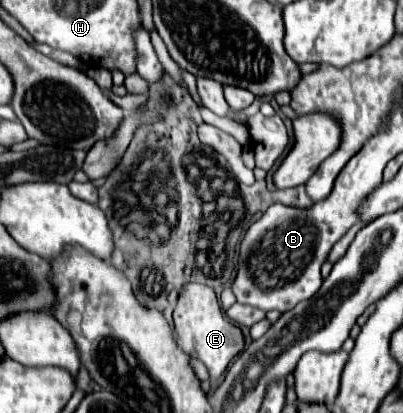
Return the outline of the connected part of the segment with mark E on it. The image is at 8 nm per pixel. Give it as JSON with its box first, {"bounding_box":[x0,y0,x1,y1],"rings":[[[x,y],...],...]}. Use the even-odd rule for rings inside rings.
{"bounding_box":[174,284,244,382],"rings":[[[186,284],[180,292],[178,304],[174,308],[174,326],[176,326],[176,342],[182,350],[188,352],[188,340],[192,340],[192,352],[198,360],[202,360],[208,368],[210,380],[216,382],[226,372],[232,358],[236,358],[244,350],[244,336],[240,328],[230,322],[230,318],[222,312],[218,298],[210,286],[204,284]]]}

